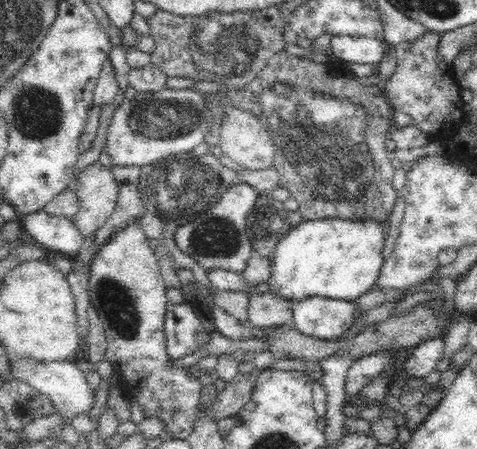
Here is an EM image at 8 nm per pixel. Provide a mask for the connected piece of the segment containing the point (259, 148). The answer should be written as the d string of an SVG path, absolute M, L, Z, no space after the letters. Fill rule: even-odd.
M229 106L223 117L220 126L216 129L219 133L218 144L230 161L244 169L262 170L272 167L275 159L275 146L272 137L264 130L256 116L235 106Z

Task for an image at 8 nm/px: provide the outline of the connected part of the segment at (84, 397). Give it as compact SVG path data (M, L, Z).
M11 358L11 377L26 382L34 390L50 399L56 413L62 417L64 425L72 424L72 418L78 414L88 415L95 406L95 390L91 390L86 376L87 374L82 373L70 359L38 363L30 359Z

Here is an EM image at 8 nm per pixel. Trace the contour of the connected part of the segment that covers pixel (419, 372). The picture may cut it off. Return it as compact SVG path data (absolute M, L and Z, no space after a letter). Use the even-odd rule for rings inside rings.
M439 336L417 344L412 355L403 364L404 370L412 380L428 376L442 359L445 351L445 336Z

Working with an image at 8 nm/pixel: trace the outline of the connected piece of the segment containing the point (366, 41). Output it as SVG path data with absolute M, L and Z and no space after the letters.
M338 34L330 38L334 57L346 62L373 64L375 67L386 56L386 43L382 39L368 36L346 36Z

